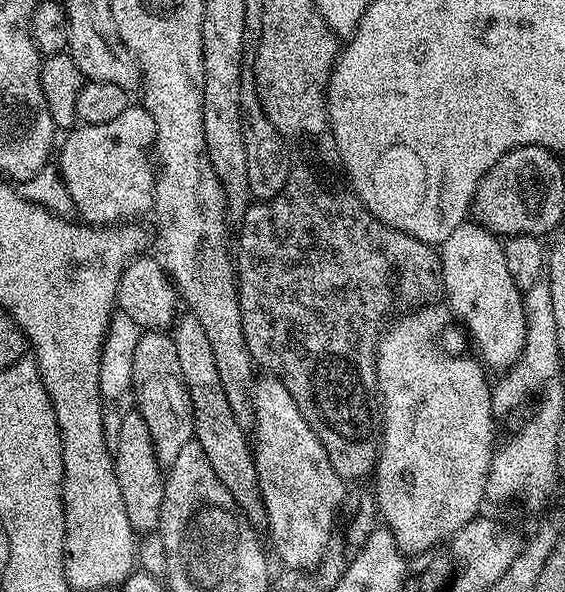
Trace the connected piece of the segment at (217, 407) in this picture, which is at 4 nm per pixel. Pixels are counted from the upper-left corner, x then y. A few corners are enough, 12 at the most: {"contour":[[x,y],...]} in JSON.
{"contour":[[193,314],[171,333],[194,439],[254,528],[269,517],[253,453]]}

